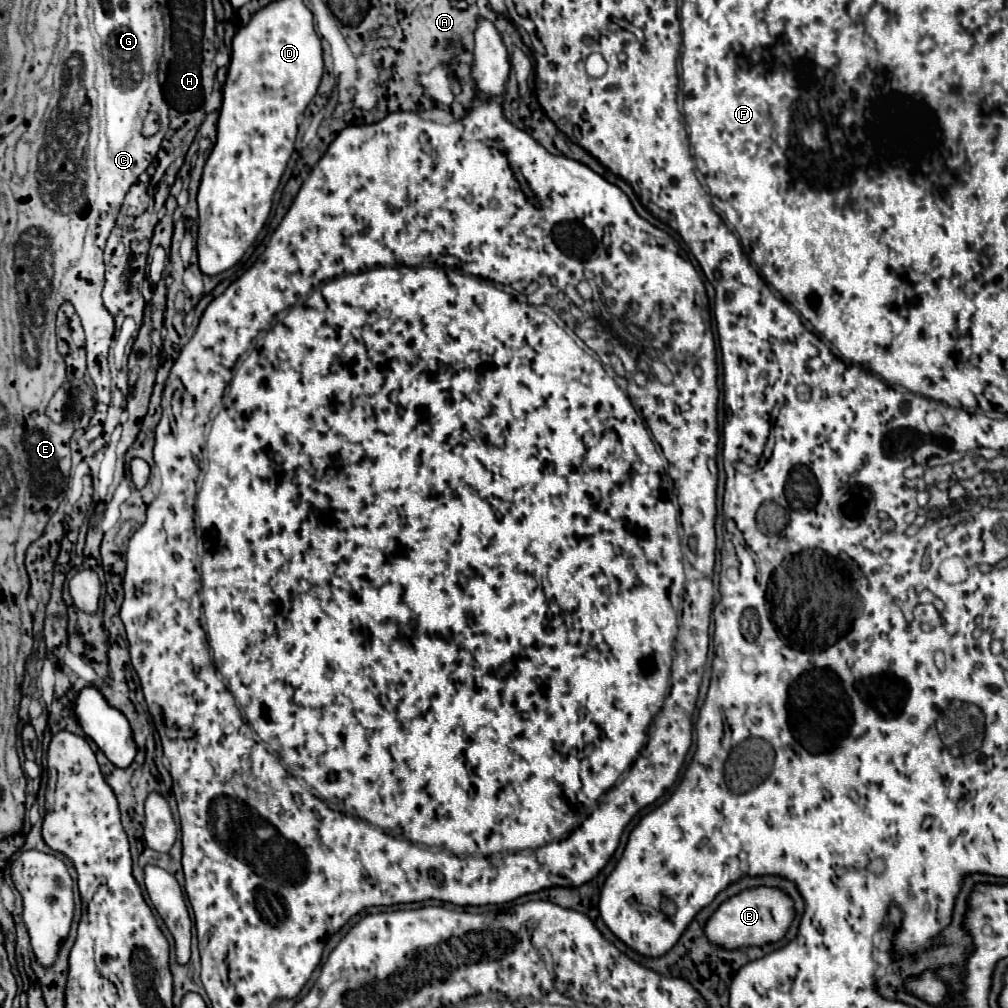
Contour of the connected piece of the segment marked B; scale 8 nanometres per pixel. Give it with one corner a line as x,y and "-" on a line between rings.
753,887
743,889
741,893
723,901
713,915
707,919
705,935
709,941
723,949
741,949
741,947
763,947
769,943
777,943
785,937
795,917
793,899
779,887

